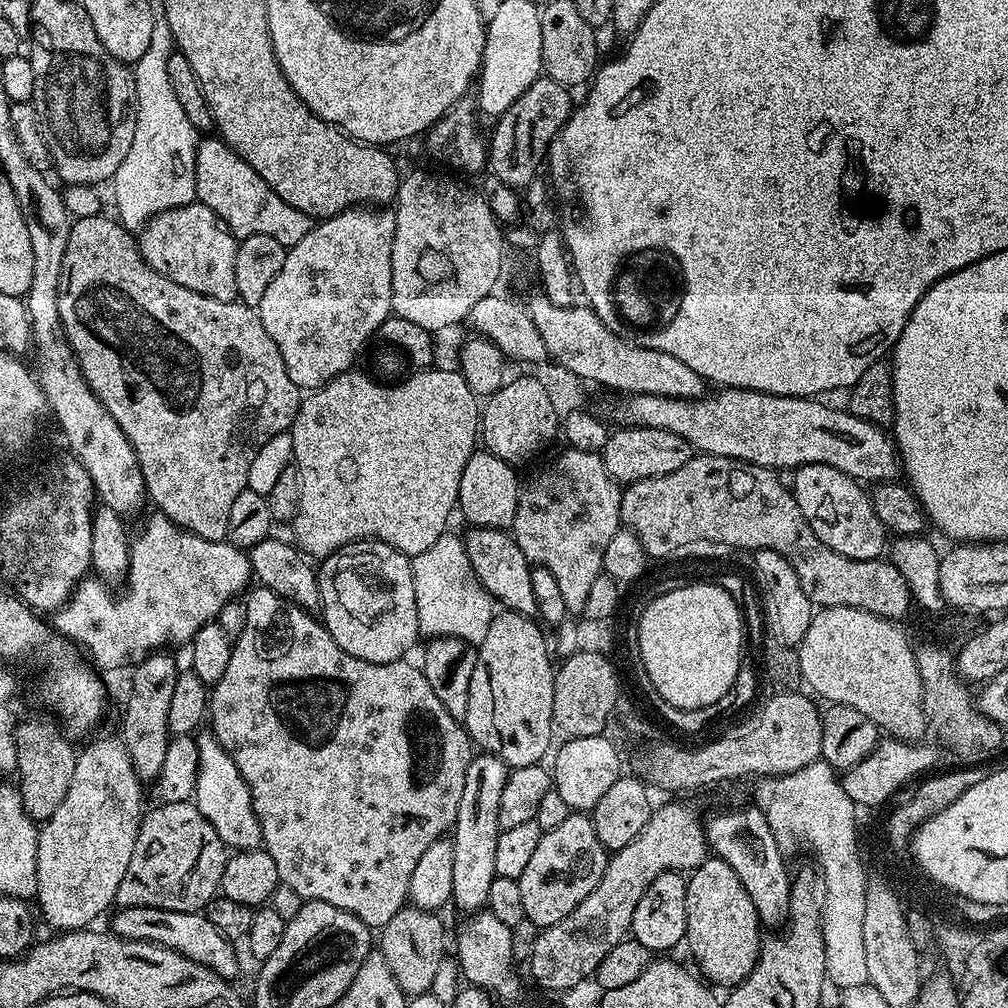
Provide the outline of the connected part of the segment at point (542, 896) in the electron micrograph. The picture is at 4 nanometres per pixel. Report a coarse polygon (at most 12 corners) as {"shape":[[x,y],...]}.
{"shape":[[591,815],[545,832],[519,878],[525,921],[562,922],[608,857]]}

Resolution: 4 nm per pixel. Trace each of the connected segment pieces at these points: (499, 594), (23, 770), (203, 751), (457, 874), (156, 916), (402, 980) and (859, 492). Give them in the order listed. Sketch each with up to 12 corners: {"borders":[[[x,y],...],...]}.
{"borders":[[[469,527],[466,554],[505,609],[535,617],[532,568],[503,528]],[[51,715],[15,725],[28,817],[58,810],[77,749]],[[211,731],[195,737],[196,809],[229,849],[261,847],[252,795]],[[473,755],[450,832],[451,903],[486,905],[510,769]],[[130,906],[113,936],[169,948],[235,981],[237,945],[203,911]],[[405,906],[378,951],[405,997],[431,993],[446,958],[435,912]],[[833,466],[795,469],[810,530],[855,560],[885,555],[863,483]]]}

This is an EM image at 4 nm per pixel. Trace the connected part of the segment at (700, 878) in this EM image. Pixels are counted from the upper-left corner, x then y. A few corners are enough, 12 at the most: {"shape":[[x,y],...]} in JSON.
{"shape":[[719,858],[686,883],[686,945],[713,985],[741,984],[762,925]]}

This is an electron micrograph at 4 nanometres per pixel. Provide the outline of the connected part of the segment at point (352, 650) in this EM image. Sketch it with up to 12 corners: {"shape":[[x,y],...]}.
{"shape":[[358,540],[319,565],[322,623],[385,664],[421,639],[409,557]]}

